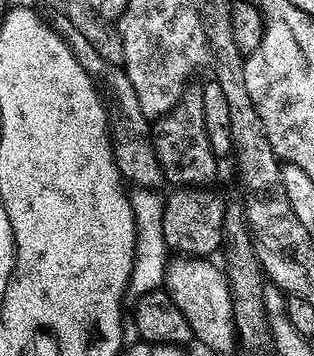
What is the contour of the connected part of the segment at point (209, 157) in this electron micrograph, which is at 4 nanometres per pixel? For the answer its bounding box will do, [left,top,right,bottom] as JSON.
[152,86,218,187]

